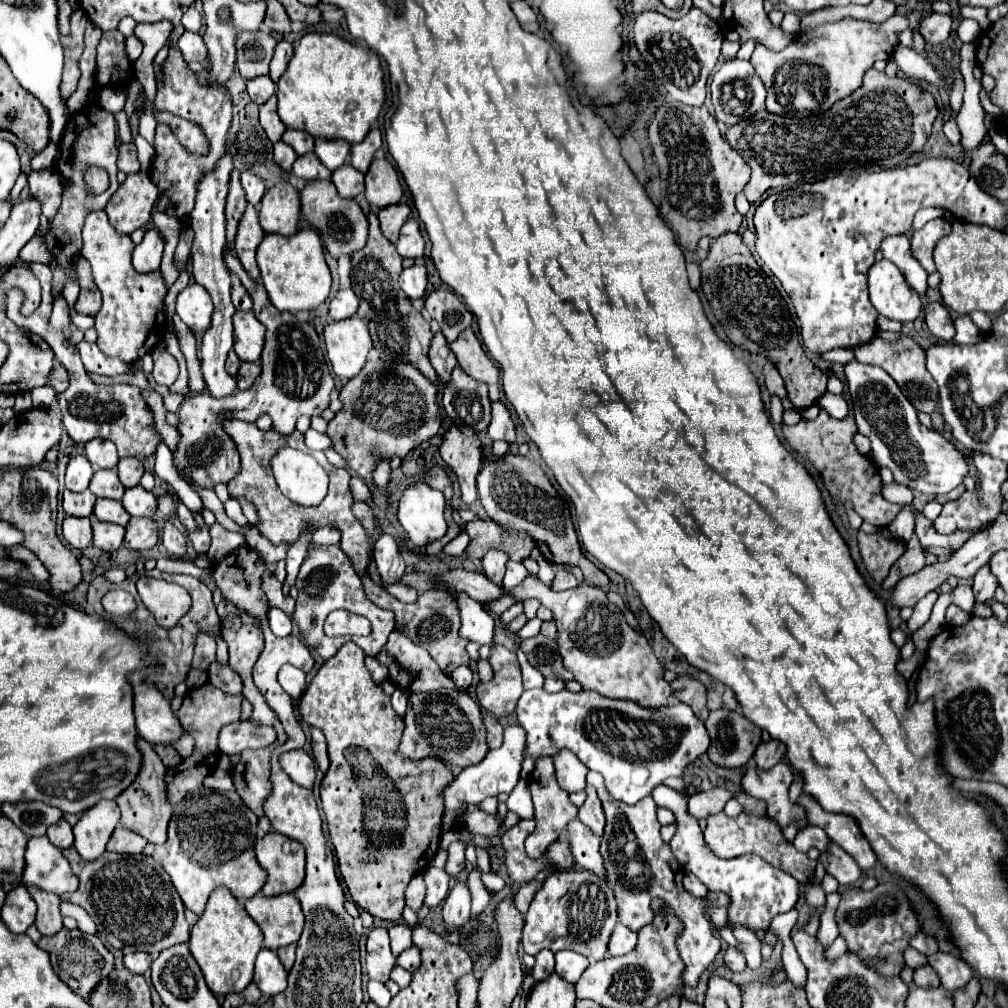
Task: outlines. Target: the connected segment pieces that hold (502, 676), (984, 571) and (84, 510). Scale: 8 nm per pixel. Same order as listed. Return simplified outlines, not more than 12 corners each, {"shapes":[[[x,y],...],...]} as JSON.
{"shapes":[[[495,646],[493,678],[475,686],[479,706],[509,716],[523,692],[519,662]],[[989,566],[973,578],[975,602],[987,604],[995,596],[997,580]],[[63,492],[67,516],[87,518],[93,514],[95,494]]]}

